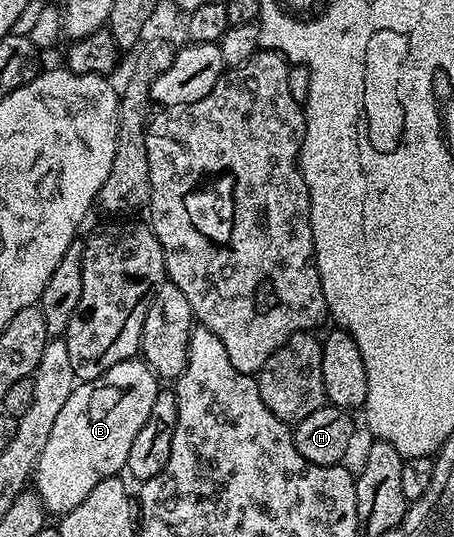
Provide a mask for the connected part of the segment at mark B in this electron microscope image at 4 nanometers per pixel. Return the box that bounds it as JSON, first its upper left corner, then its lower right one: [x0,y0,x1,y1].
[33,357,160,517]

